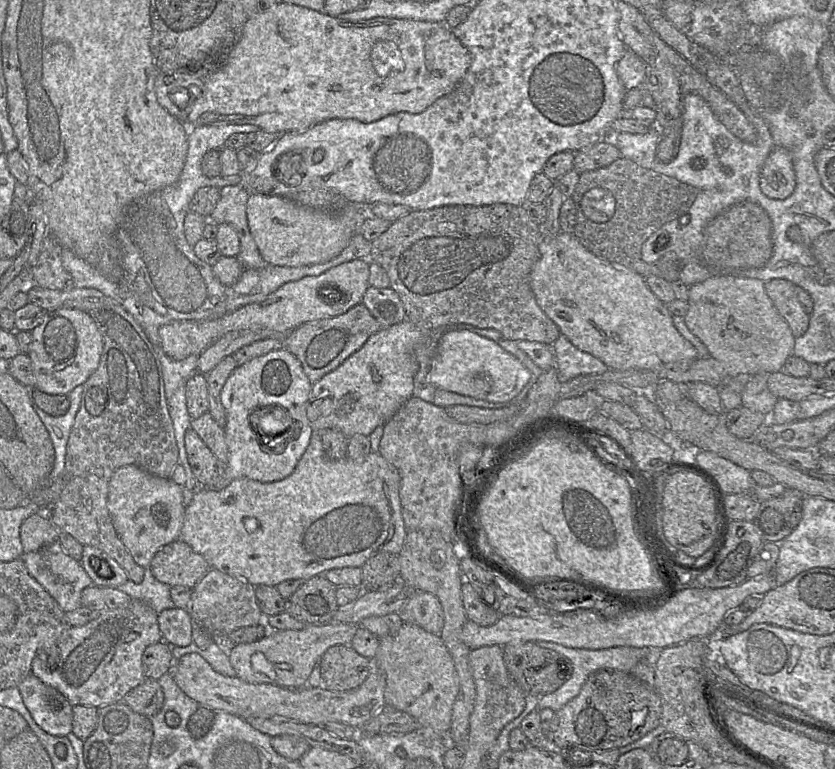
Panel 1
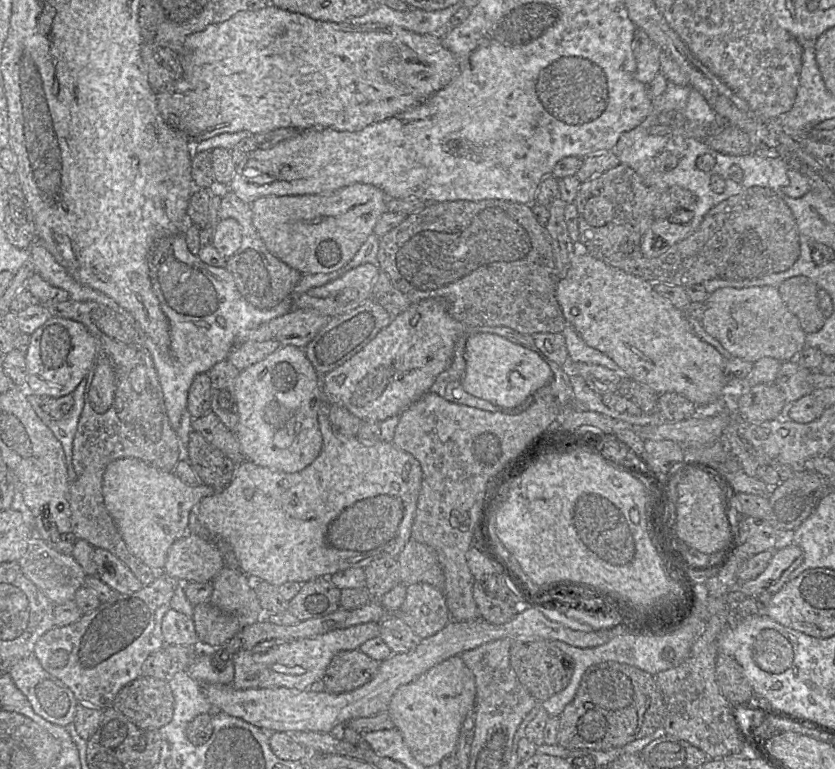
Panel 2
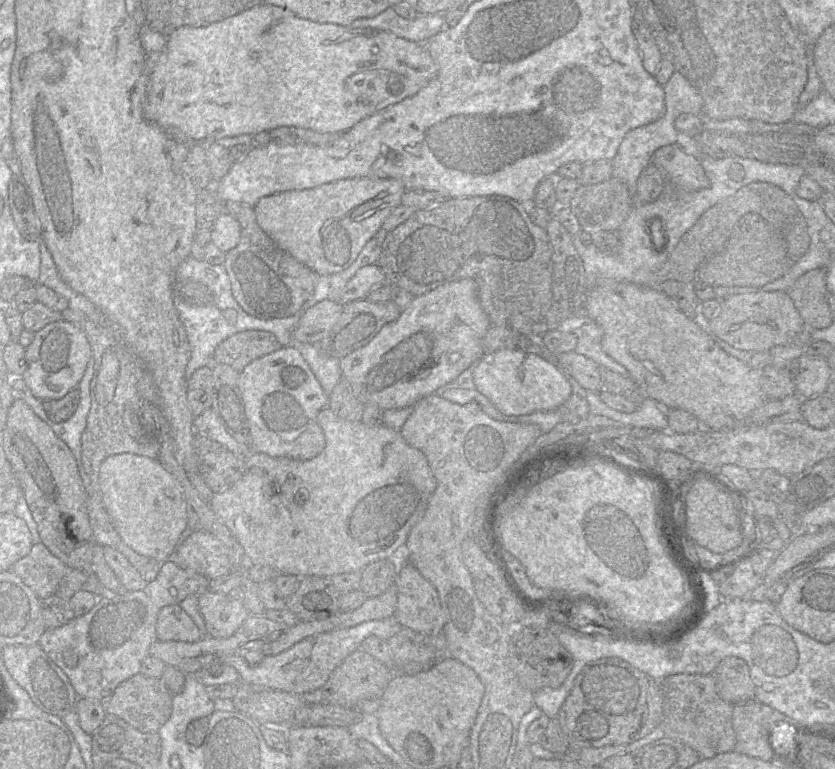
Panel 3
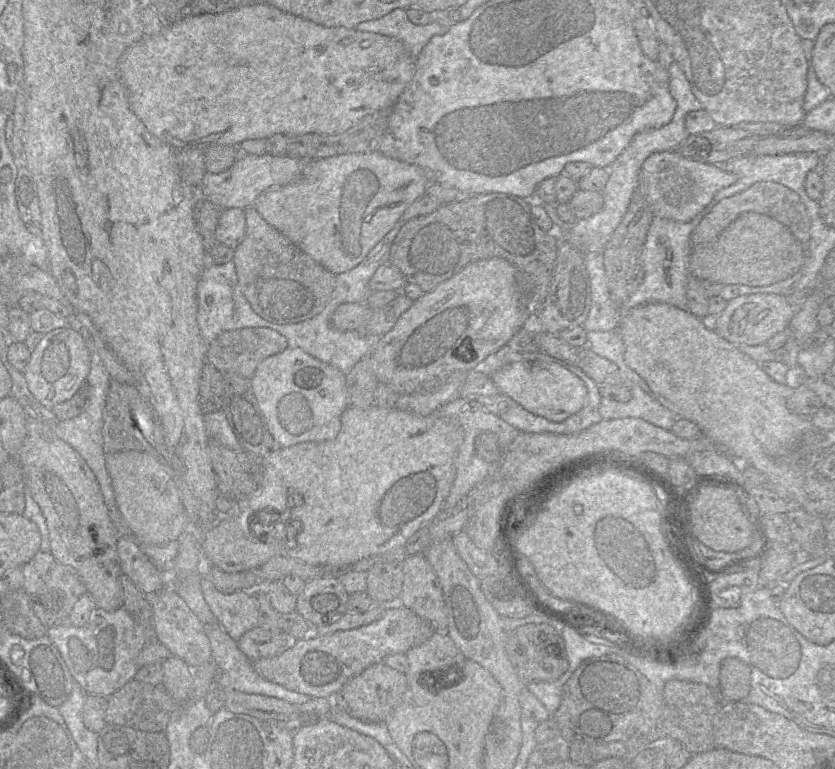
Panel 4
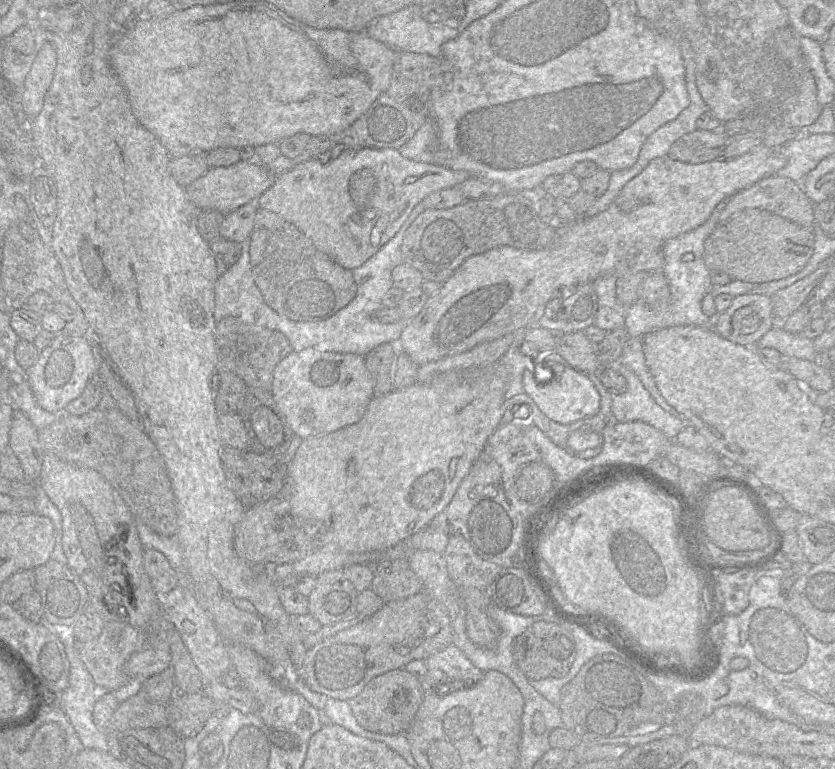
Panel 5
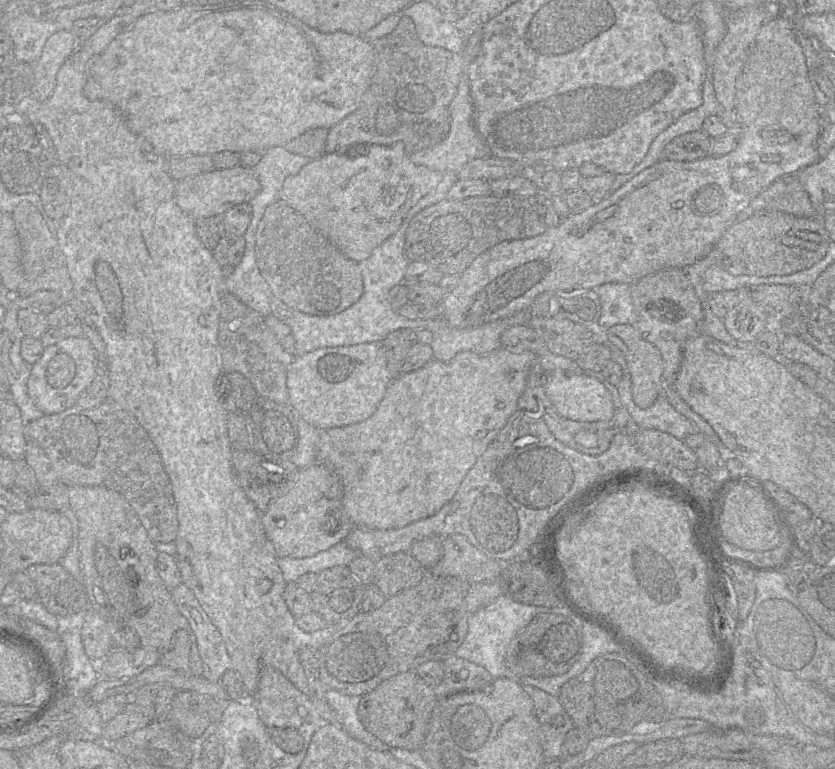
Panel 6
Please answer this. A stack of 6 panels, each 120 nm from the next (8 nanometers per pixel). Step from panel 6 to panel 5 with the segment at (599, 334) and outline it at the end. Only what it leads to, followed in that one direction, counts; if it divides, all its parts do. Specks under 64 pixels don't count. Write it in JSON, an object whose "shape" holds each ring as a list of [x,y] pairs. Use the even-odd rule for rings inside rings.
{"shape":[[[616,361],[610,368],[627,381],[626,392],[613,396],[611,403],[611,411],[617,422],[644,422],[661,431],[670,440],[674,440],[689,424],[688,421],[682,421],[660,407],[627,366]]]}

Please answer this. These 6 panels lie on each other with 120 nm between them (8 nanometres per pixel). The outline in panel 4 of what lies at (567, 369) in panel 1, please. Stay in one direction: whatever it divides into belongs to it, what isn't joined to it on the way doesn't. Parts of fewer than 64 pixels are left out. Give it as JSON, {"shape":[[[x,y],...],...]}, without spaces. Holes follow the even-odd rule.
{"shape":[[[617,327],[609,331],[587,331],[584,347],[614,363],[628,381],[651,394],[647,383],[625,363],[625,348]]]}

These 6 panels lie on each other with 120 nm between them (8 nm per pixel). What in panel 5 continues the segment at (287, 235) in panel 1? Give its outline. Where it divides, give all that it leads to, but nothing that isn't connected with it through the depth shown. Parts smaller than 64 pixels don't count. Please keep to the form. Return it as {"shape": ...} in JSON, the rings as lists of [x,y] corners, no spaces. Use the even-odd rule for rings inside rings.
{"shape":[[[394,148],[348,149],[334,157],[297,163],[289,171],[275,177],[273,184],[258,197],[256,205],[294,224],[319,251],[343,268],[353,270],[394,237],[412,209],[424,198],[436,191],[458,187],[470,177],[465,170],[405,158]]]}

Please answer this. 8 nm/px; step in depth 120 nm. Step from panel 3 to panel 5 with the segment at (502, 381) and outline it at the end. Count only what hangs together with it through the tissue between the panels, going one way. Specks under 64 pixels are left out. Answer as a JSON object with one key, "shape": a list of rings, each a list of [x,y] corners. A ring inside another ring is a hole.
{"shape":[[[567,362],[537,363],[536,366],[538,365],[543,365],[551,373],[548,375],[542,368],[546,376],[543,380],[542,375],[535,378],[533,371],[525,370],[522,377],[524,393],[531,397],[539,410],[550,420],[569,424],[592,417],[599,412],[600,395],[587,374],[574,369]]]}

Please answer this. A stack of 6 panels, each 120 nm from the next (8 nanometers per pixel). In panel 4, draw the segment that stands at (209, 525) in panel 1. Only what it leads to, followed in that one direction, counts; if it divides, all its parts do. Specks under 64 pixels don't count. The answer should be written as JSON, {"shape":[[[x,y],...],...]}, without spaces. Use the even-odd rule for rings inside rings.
{"shape":[[[376,405],[367,409],[347,407],[335,439],[303,442],[266,455],[260,488],[235,503],[235,515],[242,509],[257,509],[260,516],[263,509],[270,507],[275,519],[267,529],[276,530],[280,536],[280,555],[311,565],[346,567],[403,545],[421,526],[437,517],[455,479],[455,459],[463,440],[462,427],[436,413],[420,416]]]}

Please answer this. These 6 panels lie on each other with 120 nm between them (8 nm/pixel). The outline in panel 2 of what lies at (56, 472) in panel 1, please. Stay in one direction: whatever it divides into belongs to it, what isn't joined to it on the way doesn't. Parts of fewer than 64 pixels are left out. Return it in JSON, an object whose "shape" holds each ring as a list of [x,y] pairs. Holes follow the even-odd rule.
{"shape":[[[88,376],[83,378],[73,392],[74,405],[71,412],[61,420],[54,420],[43,411],[36,394],[26,390],[26,397],[31,407],[43,423],[53,432],[63,447],[67,466],[67,479],[72,483],[76,479],[73,466],[73,441],[77,432],[79,419],[85,404],[85,389]]]}

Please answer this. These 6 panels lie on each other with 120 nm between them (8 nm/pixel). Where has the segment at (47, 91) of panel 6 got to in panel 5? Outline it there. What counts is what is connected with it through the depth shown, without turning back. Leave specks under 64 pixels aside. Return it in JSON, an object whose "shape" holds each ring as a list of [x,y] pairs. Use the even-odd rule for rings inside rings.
{"shape":[[[44,43],[36,54],[20,97],[27,119],[34,118],[42,110],[45,95],[54,77],[56,63],[57,57],[53,44]]]}

